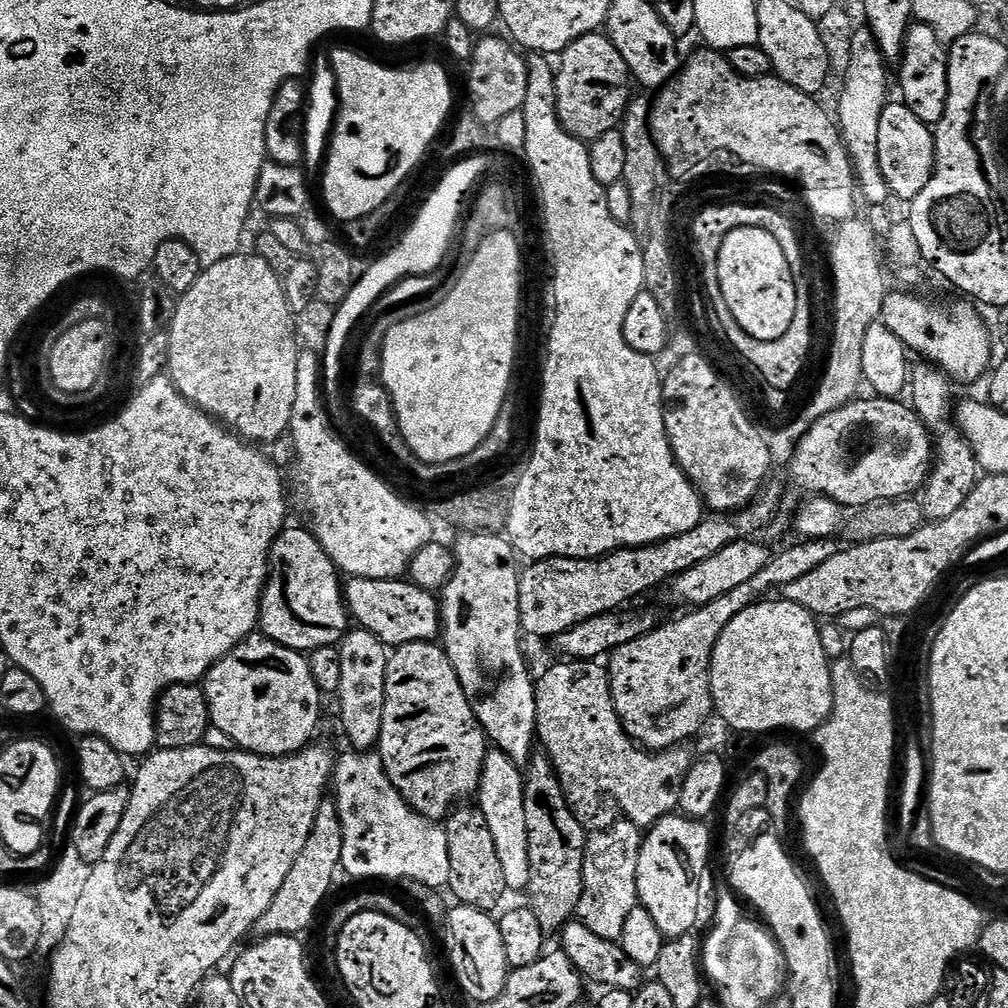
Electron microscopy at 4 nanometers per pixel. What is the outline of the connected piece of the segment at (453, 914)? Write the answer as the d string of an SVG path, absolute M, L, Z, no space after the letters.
M457 903L449 907L446 931L448 931L448 956L452 959L452 968L456 971L456 980L460 983L461 990L470 999L477 1000L477 1005L480 1006L498 998L506 986L510 969L506 962L506 949L502 947L502 930L497 917L480 909Z

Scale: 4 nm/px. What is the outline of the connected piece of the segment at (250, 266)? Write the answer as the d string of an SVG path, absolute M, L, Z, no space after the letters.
M244 255L227 256L222 262L207 265L201 271L198 282L194 282L194 286L190 286L190 290L179 297L176 313L173 314L172 323L166 332L166 337L168 336L166 372L177 390L192 404L197 404L203 412L207 412L213 420L227 426L245 441L265 446L264 444L274 443L283 432L285 435L291 429L292 415L294 414L294 392L298 390L298 358L302 349L298 343L298 328L294 323L294 314L288 309L286 294L282 294L282 286L278 282L274 270L270 270L270 266L261 256Z

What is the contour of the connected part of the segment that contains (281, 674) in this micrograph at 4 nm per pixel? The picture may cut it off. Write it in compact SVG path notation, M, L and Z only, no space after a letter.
M256 634L242 641L233 651L225 654L202 681L212 715L211 727L222 730L232 738L237 749L259 756L294 756L309 747L312 735L320 724L322 693L310 674L308 656L275 644L263 635Z

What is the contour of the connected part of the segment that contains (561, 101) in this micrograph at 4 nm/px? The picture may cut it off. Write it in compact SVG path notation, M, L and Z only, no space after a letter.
M600 32L583 35L559 55L559 64L556 64L555 96L556 109L558 110L560 124L567 132L578 137L579 140L591 142L597 140L602 134L619 127L624 110L632 99L630 86L632 87L631 72L626 66L622 54L618 53L617 47L612 40Z

